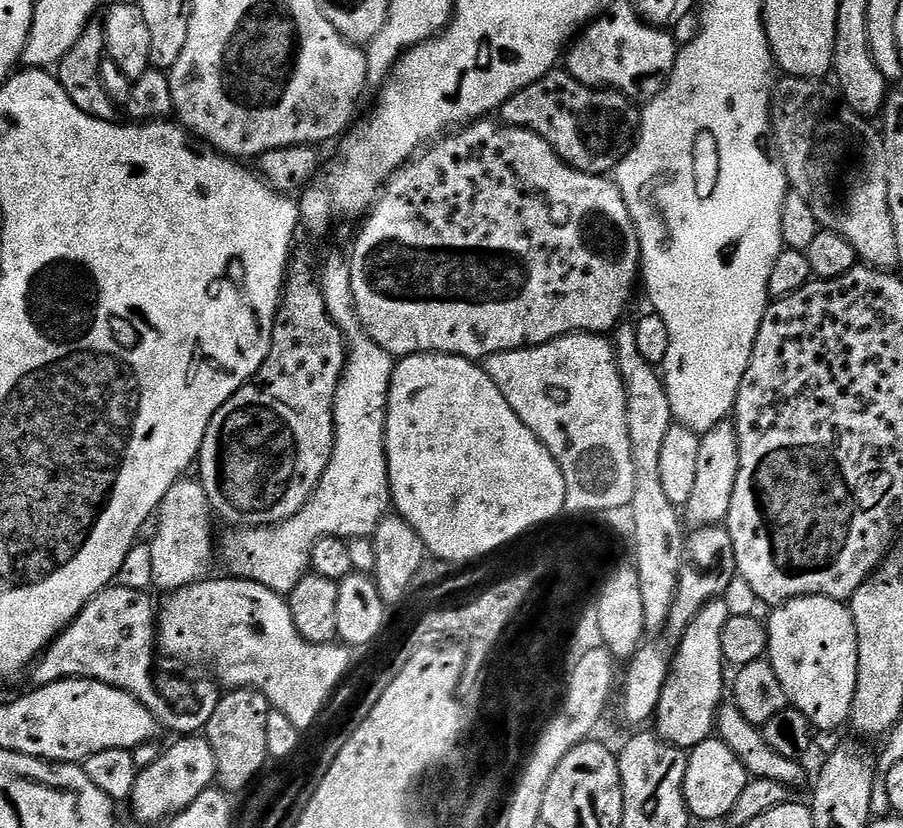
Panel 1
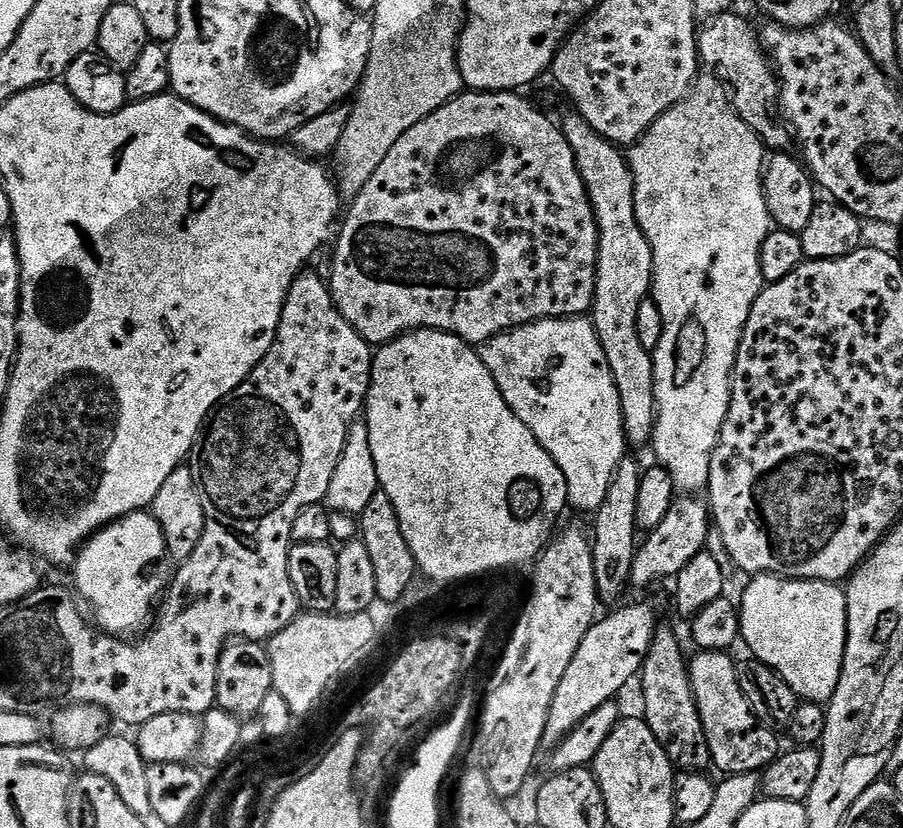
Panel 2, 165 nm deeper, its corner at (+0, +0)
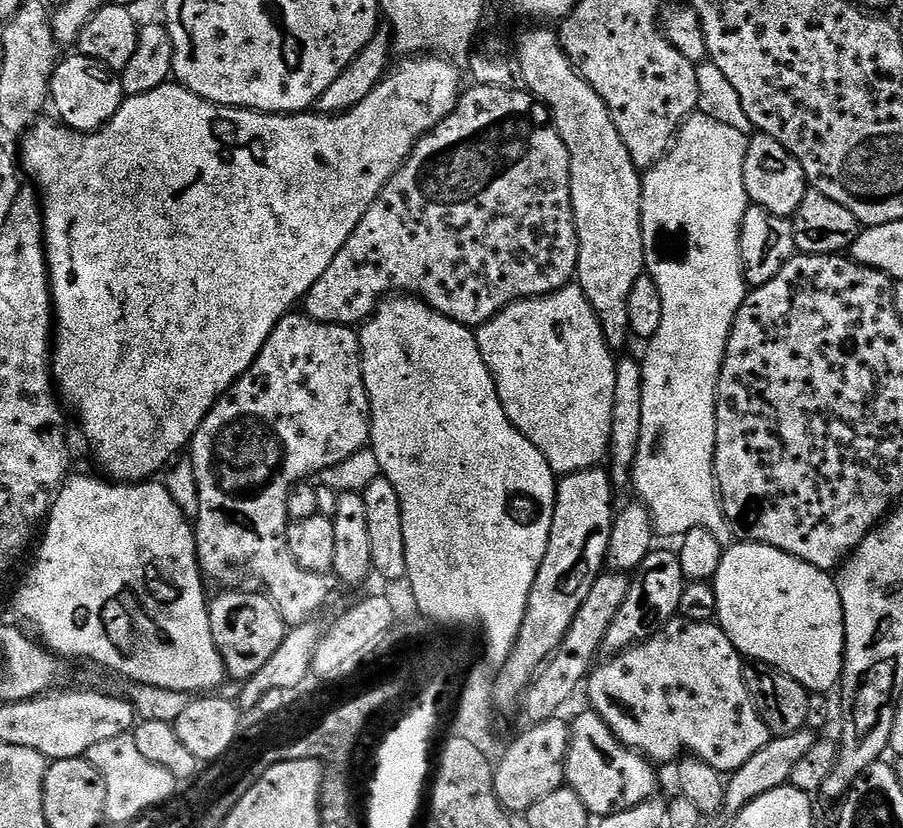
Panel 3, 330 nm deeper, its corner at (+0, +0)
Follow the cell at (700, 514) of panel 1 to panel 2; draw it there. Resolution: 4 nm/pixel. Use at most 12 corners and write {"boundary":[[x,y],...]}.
{"boundary":[[673,499],[643,537],[631,587],[674,578],[709,547],[710,508]]}

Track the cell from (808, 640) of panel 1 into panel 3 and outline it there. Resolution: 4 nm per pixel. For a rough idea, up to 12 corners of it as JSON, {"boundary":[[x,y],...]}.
{"boundary":[[725,547],[716,620],[741,656],[831,693],[844,675],[833,573]]}

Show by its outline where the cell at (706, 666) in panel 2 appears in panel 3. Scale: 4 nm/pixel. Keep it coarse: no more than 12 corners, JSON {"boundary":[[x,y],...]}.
{"boundary":[[719,623],[601,663],[591,711],[657,765],[731,774],[770,738]]}

